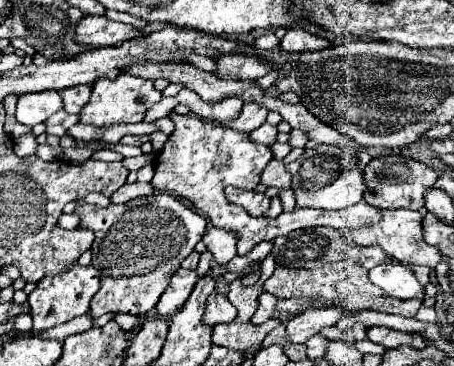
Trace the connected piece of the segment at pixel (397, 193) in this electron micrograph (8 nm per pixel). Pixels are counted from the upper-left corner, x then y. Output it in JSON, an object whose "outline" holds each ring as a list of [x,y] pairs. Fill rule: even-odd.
{"outline":[[[385,156],[385,158],[375,158],[363,172],[365,184],[369,190],[365,190],[365,202],[375,206],[375,208],[385,208],[385,210],[397,210],[397,208],[411,208],[419,210],[425,206],[425,190],[431,188],[437,180],[437,172],[421,162],[415,160],[405,160],[401,156]]]}

